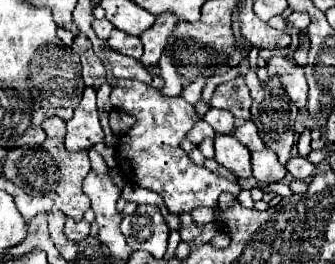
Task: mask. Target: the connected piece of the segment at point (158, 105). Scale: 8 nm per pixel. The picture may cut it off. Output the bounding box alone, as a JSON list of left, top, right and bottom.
[111,79,241,216]

